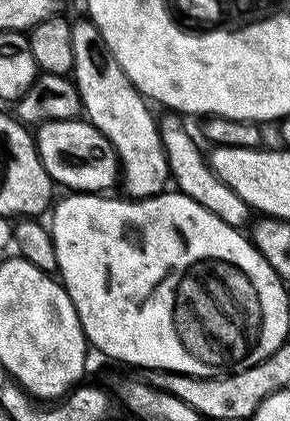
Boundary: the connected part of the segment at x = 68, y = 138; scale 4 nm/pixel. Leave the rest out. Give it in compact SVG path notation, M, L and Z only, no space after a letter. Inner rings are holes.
M88 119L49 120L36 129L37 153L53 180L73 194L105 194L119 180L119 161L111 142Z

